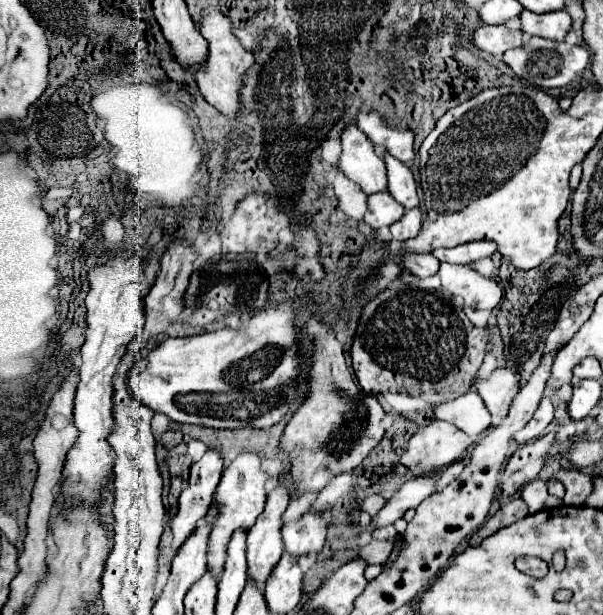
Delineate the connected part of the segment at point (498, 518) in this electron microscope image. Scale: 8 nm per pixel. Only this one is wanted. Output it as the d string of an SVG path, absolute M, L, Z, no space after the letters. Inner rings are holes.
M521 497L511 499L477 533L473 533L473 537L469 539L469 543L471 545L481 545L483 539L495 535L499 529L503 529L503 527L507 527L507 525L511 525L511 523L515 523L515 521L527 517L527 515L529 515L529 511L527 511L525 501Z

